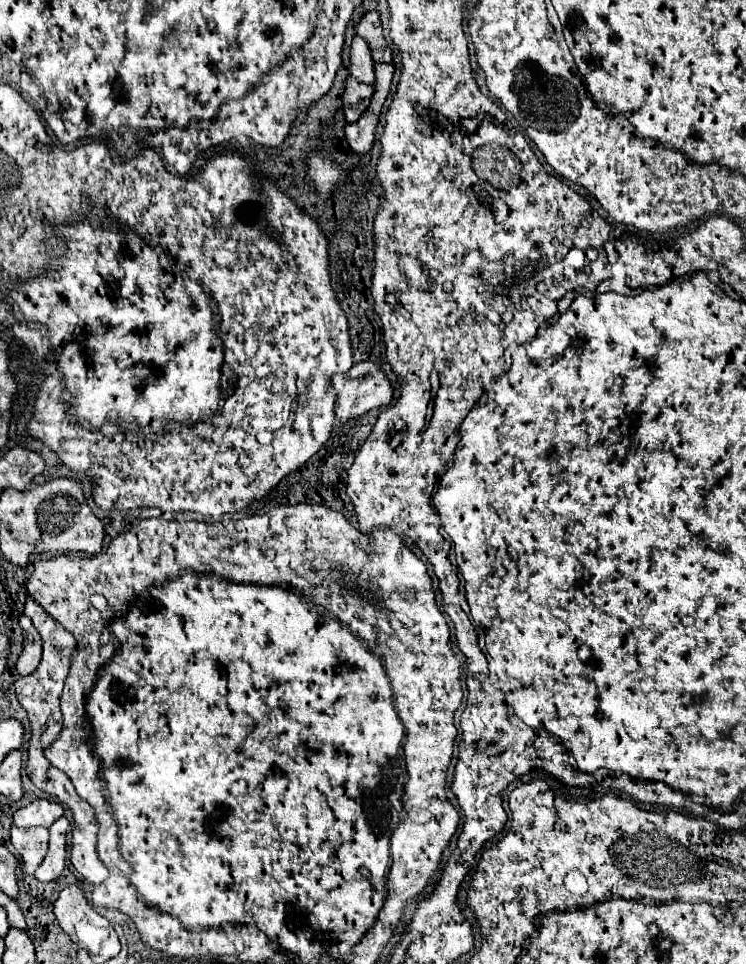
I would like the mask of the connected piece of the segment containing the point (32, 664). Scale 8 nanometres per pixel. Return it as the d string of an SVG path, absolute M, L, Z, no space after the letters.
M22 616L20 626L22 626L22 636L24 636L24 646L22 646L22 652L18 656L16 670L22 676L26 676L38 668L38 662L42 658L42 638L40 638L38 630L32 626L30 618Z

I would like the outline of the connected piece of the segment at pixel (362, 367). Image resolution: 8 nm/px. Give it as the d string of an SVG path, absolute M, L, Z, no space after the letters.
M360 362L346 374L334 374L332 384L338 390L336 424L344 424L372 408L388 406L394 394L392 382L374 362Z

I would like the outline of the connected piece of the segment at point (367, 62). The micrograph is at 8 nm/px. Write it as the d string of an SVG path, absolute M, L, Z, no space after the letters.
M360 36L352 40L352 54L350 54L350 74L366 84L374 82L374 58L368 42Z

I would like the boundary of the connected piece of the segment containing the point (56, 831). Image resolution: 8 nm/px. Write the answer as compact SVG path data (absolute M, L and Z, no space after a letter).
M66 816L58 818L52 826L50 826L50 844L48 844L48 854L44 858L44 862L40 864L38 872L34 874L40 882L50 882L56 880L64 866L66 866L66 836L70 830L70 822Z

